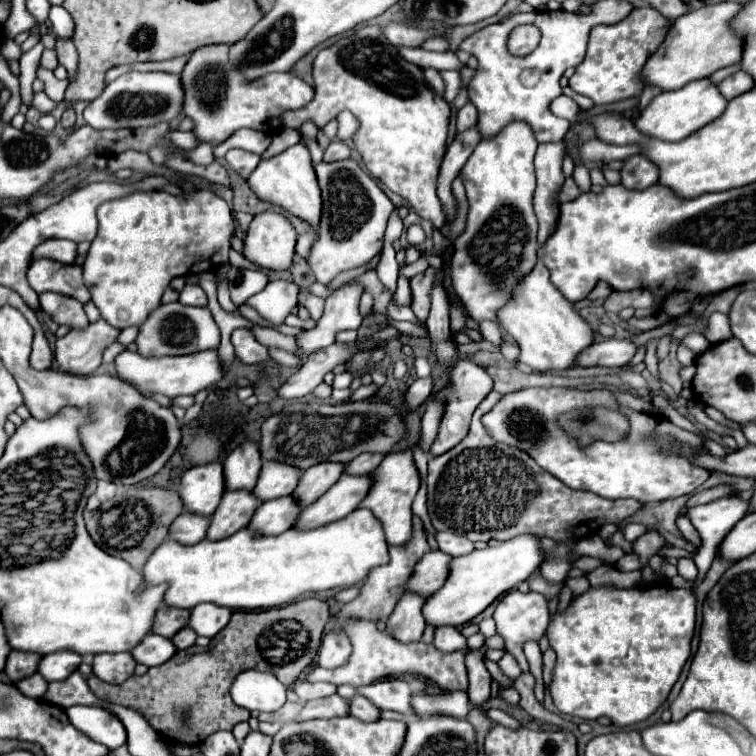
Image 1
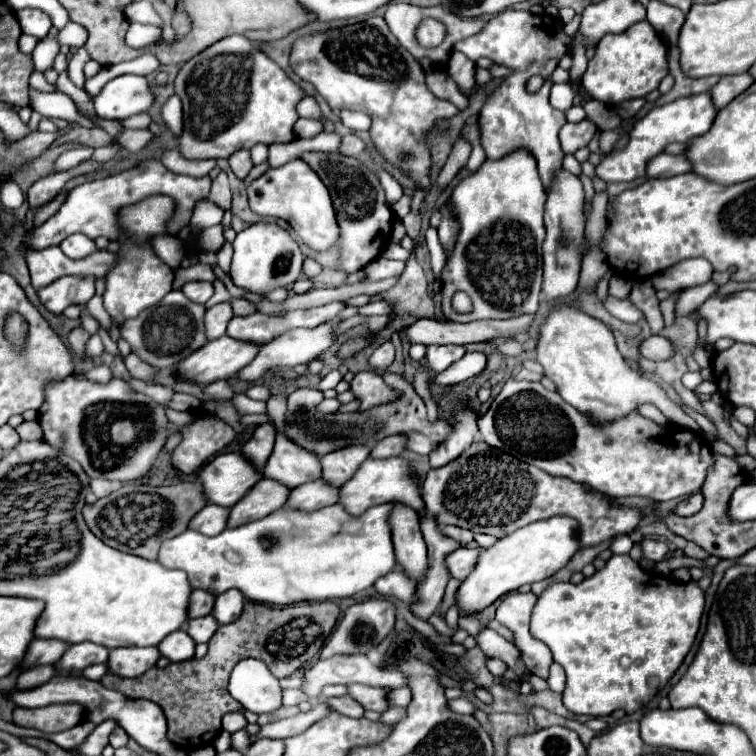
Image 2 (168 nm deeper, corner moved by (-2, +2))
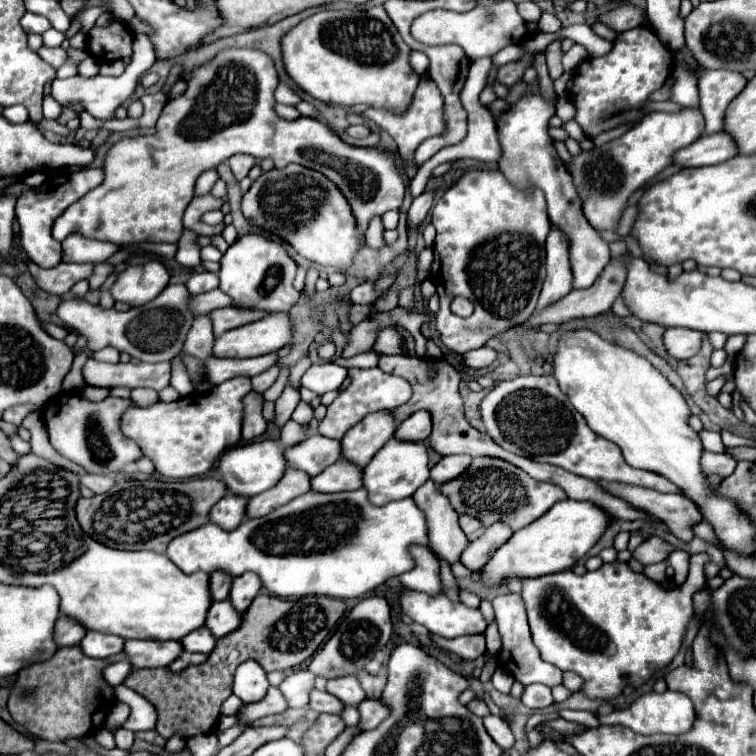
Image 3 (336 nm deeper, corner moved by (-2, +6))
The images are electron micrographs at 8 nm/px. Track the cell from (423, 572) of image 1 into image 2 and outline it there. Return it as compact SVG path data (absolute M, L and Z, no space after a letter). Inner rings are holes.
M480 546L478 548L460 548L460 550L452 552L446 558L446 564L448 564L452 578L464 580L472 572L472 566L476 564L476 558L480 556L480 552L482 552Z

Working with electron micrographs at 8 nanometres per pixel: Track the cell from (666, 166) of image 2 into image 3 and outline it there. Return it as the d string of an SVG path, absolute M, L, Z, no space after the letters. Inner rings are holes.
M720 132L698 138L690 146L678 150L672 160L676 166L710 166L730 160L732 156L736 156L736 152L738 150L730 140L730 136L726 132Z

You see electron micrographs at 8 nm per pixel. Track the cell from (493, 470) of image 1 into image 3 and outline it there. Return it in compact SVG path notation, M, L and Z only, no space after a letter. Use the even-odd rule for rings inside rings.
M488 456L474 458L472 464L466 468L466 472L456 476L454 480L448 480L436 486L438 486L438 492L450 500L452 508L458 514L468 514L480 520L484 526L492 526L494 522L504 522L512 530L520 530L528 526L530 522L540 518L544 512L548 512L556 502L568 498L560 486L534 480L514 464L502 458L488 458Z

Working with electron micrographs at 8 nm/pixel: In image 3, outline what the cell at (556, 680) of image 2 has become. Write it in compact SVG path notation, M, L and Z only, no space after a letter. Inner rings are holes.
M564 672L562 674L562 684L570 690L570 692L578 692L580 690L580 682L582 678L578 674L572 674L572 672Z

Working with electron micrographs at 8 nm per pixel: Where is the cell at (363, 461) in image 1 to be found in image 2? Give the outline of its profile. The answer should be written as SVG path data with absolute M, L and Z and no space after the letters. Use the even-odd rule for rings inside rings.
M402 434L396 436L388 436L384 440L380 440L374 448L372 448L372 458L390 458L390 456L400 456L406 450L406 438Z

